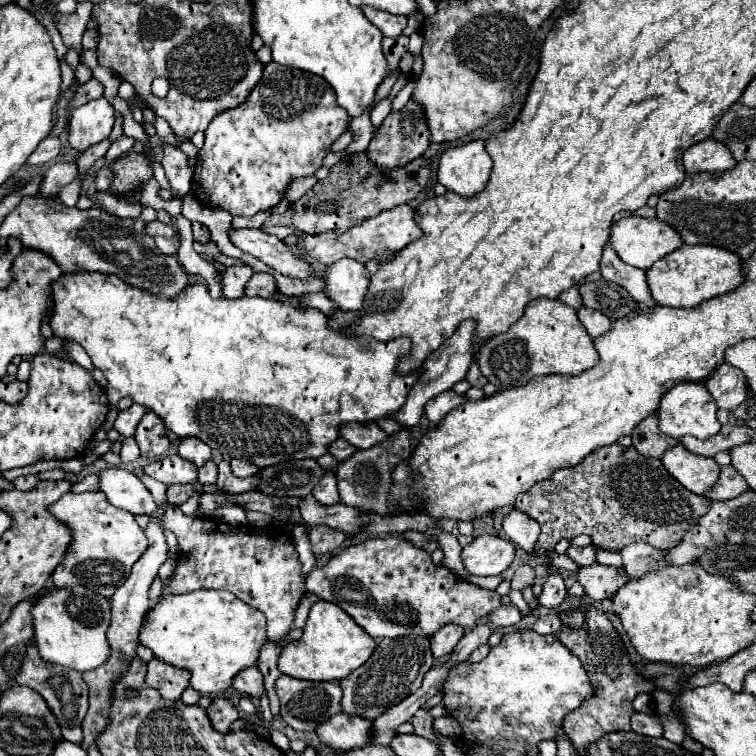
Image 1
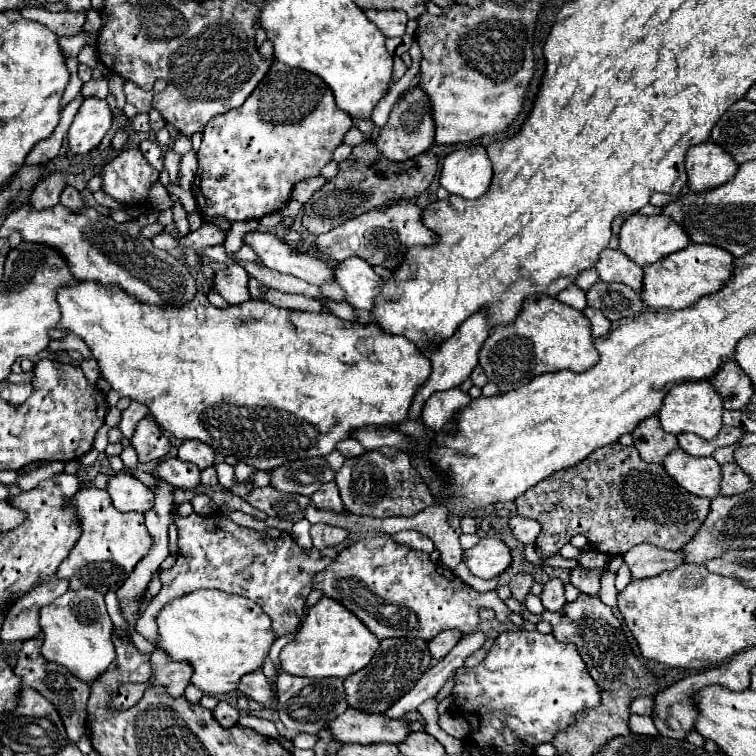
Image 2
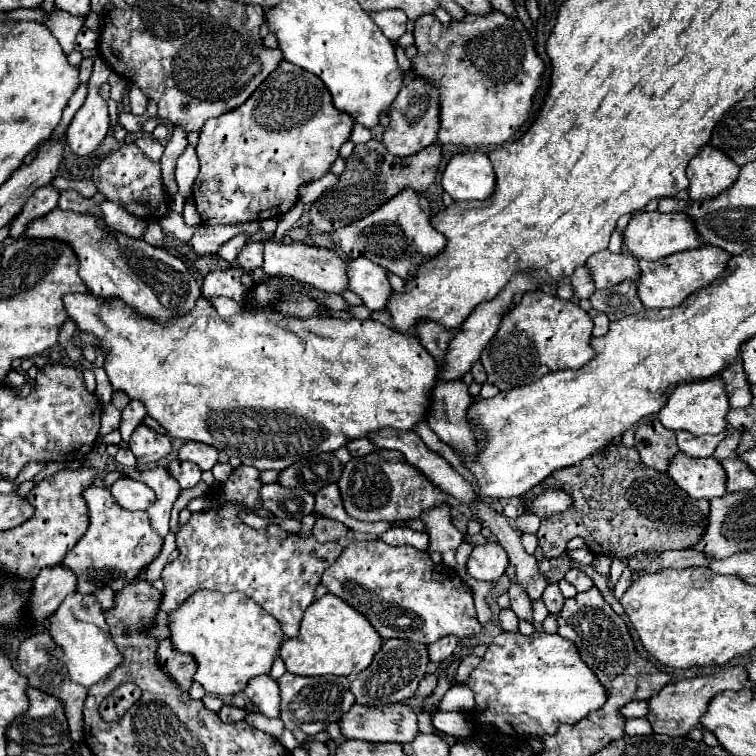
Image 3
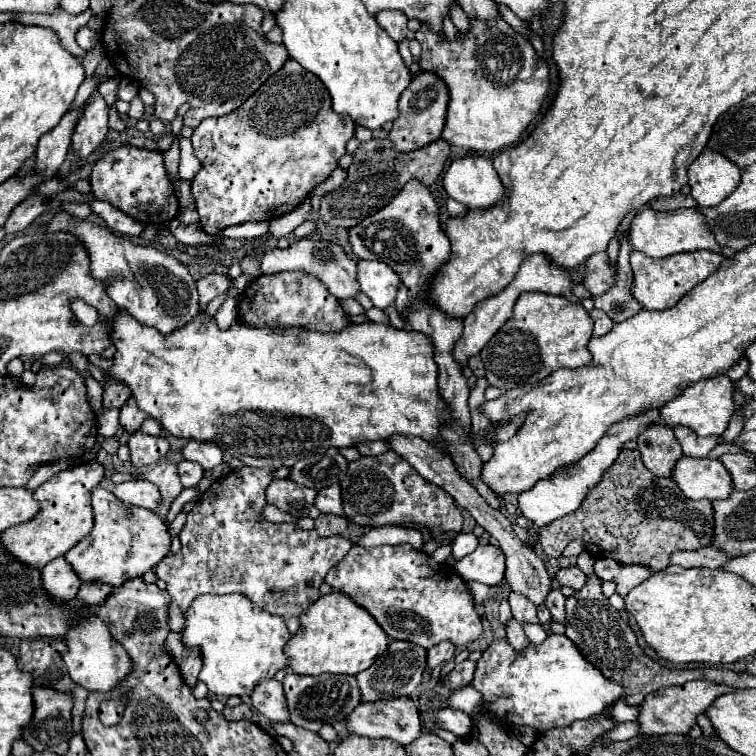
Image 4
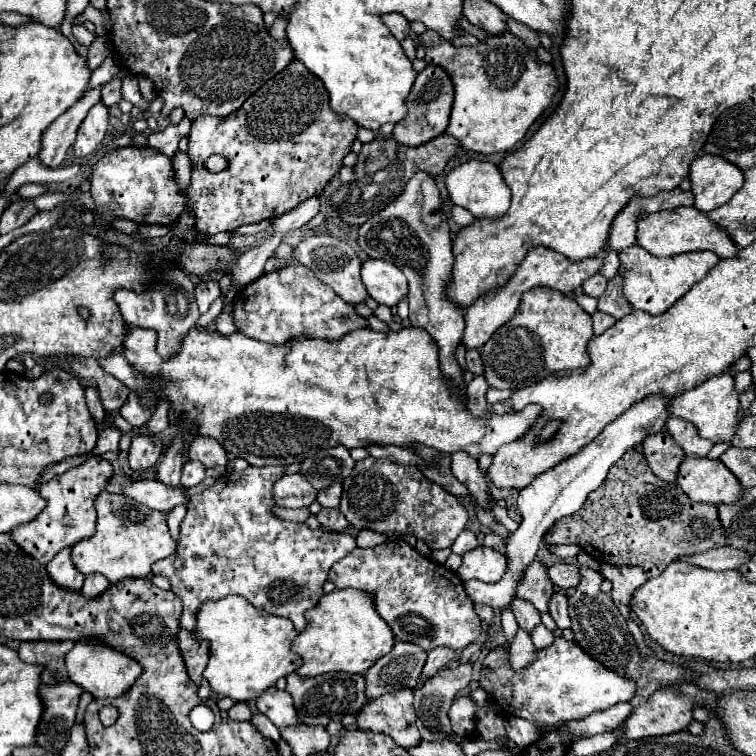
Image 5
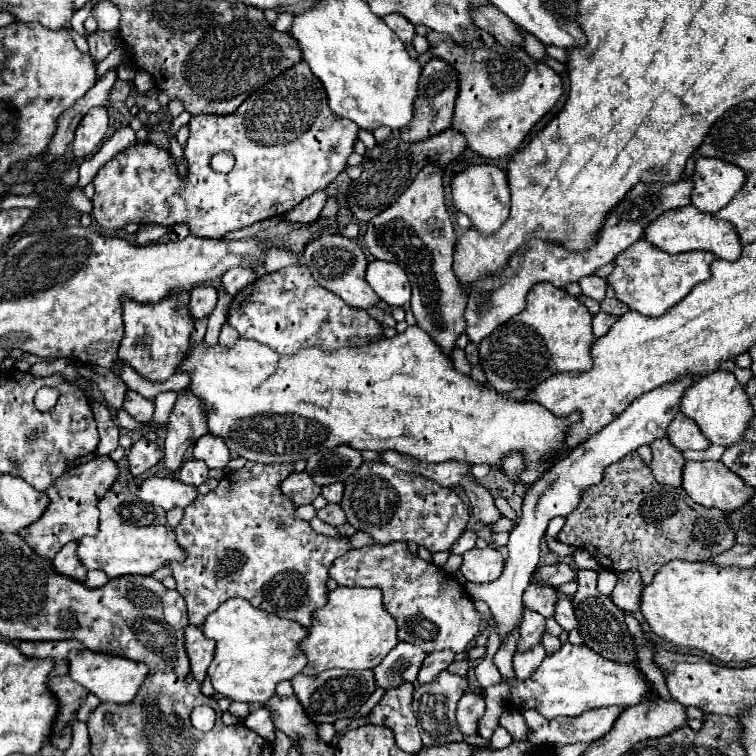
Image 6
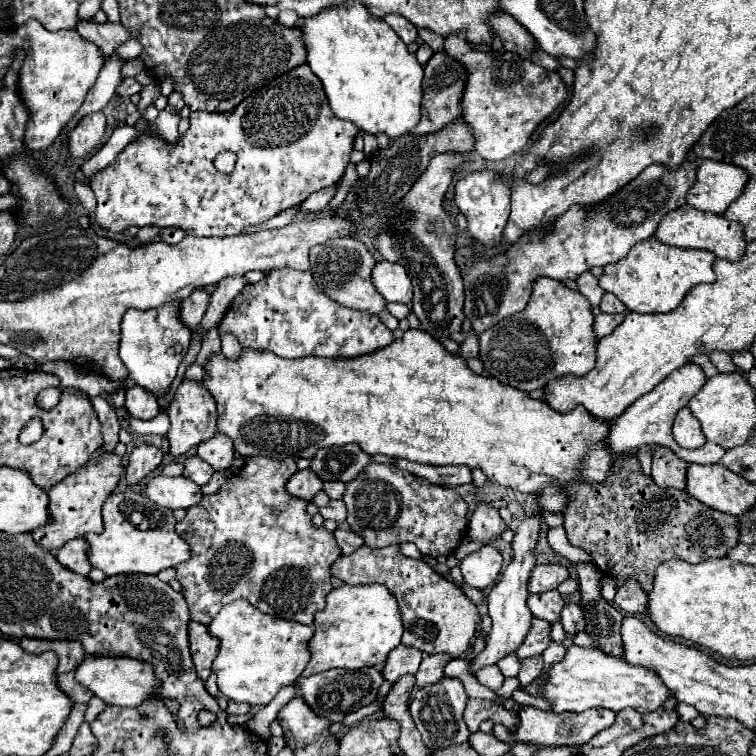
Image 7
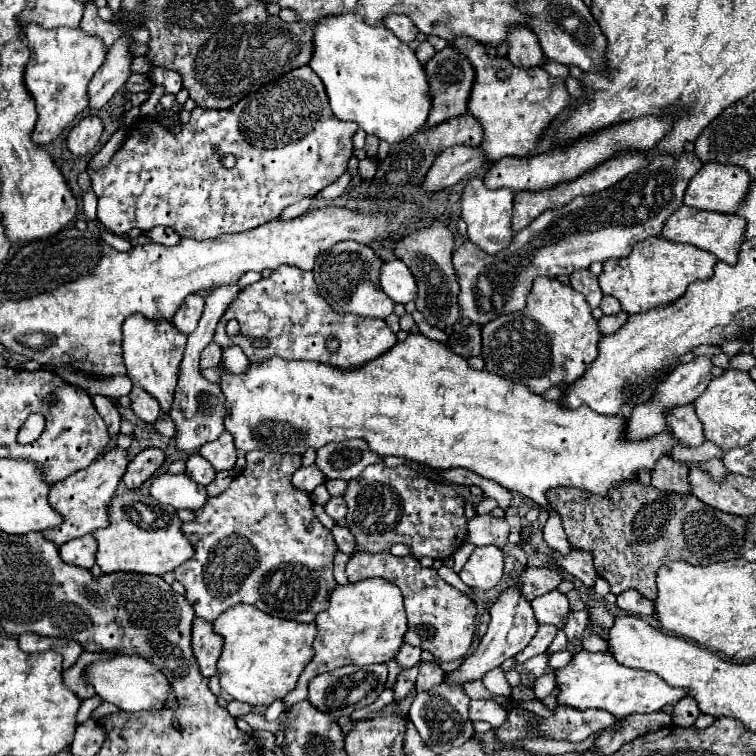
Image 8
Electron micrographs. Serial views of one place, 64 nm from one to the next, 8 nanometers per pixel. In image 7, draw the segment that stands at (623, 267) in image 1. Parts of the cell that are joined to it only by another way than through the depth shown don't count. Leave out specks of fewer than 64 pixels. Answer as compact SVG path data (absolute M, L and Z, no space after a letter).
M584 272L576 278L576 286L578 286L578 292L584 294L592 306L600 304L604 290L598 286L598 278L594 278L590 272Z

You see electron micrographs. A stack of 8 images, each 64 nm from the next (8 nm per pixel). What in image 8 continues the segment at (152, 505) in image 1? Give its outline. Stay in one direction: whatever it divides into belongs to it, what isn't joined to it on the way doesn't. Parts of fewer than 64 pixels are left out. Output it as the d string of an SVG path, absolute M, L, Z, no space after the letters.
M160 474L152 486L150 486L150 494L162 502L162 504L170 504L176 510L188 508L188 510L200 510L206 500L206 488L200 486L198 482L194 482L188 474Z

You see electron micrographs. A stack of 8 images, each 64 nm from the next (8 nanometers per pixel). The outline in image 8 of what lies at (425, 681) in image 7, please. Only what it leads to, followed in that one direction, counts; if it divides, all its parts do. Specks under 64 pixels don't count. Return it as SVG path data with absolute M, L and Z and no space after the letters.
M422 662L420 664L420 674L416 680L416 694L422 694L430 690L432 686L438 686L444 680L444 670L438 664L432 662Z

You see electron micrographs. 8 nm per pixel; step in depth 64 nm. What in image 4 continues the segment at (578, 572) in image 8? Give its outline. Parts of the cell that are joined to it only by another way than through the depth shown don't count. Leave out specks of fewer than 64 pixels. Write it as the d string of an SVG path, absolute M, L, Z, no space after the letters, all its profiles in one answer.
M582 552L578 556L578 568L586 574L586 584L582 590L574 592L566 600L566 636L578 646L578 650L584 654L586 660L590 660L604 676L616 680L626 688L624 702L632 706L640 706L648 694L652 694L658 688L684 684L690 680L712 680L716 682L718 668L666 668L660 662L652 660L644 654L644 650L638 646L636 634L628 628L628 624L622 620L616 608L610 606L610 600L602 594L602 580L594 572L594 558L588 552Z

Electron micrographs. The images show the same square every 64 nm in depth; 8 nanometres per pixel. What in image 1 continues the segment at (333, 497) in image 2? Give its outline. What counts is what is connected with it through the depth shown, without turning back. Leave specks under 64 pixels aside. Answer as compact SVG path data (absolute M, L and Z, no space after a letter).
M328 472L324 476L324 482L320 482L320 486L312 492L312 496L324 506L332 506L332 504L340 502L340 496L338 496L338 490L336 490L336 476L334 476L334 472Z

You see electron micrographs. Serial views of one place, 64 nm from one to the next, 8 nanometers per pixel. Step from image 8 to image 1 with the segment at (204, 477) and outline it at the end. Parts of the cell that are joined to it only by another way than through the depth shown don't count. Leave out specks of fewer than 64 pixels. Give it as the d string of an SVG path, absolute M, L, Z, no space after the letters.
M166 456L162 460L150 462L144 466L144 472L148 476L152 476L154 480L164 482L166 486L170 486L170 484L194 484L198 480L198 468L180 456Z

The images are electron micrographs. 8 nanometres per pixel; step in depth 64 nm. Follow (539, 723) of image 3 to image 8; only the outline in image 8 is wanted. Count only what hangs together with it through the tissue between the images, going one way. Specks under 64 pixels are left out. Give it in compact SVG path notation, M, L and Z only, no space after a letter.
M576 652L572 662L556 670L556 682L560 686L560 696L558 704L572 706L578 710L588 710L588 708L600 708L610 714L614 714L618 720L626 718L630 714L642 714L642 712L658 712L668 704L676 704L682 698L688 696L686 688L672 688L668 682L664 682L660 676L636 668L626 668L618 664L612 654L608 652Z

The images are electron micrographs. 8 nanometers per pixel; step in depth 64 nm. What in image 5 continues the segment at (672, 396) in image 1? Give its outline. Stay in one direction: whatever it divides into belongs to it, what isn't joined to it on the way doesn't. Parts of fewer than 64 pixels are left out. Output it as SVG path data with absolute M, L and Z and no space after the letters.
M722 372L722 374L716 374L708 380L704 380L696 388L686 390L678 398L674 398L670 404L672 404L670 406L672 416L688 420L690 424L694 424L698 428L702 438L712 440L714 444L716 442L730 444L736 434L736 428L740 424L740 394L734 388L734 378L730 372Z

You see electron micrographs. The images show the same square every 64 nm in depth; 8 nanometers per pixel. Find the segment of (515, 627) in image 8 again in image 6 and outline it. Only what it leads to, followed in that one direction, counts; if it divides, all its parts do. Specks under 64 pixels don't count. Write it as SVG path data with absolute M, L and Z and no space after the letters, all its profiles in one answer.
M682 374L682 378L678 378L676 382L666 382L664 386L658 386L656 390L642 394L640 398L636 398L636 402L632 402L632 406L628 406L628 410L624 410L624 414L620 414L616 420L612 420L600 432L590 436L580 446L576 446L564 460L560 460L552 468L552 474L548 474L546 478L540 478L540 482L536 482L536 486L528 488L524 506L522 506L522 520L510 532L510 540L506 546L510 554L508 554L508 560L506 560L506 566L504 566L500 578L494 582L488 582L484 586L476 586L472 582L466 584L466 590L470 590L472 598L480 598L490 606L490 614L496 620L496 632L500 636L500 644L504 644L504 640L514 630L520 630L520 624L524 618L522 594L530 584L534 570L538 568L540 538L544 536L550 518L566 516L568 512L572 512L578 506L584 488L600 482L606 466L610 466L612 462L618 462L626 454L638 450L638 446L642 446L642 444L652 444L654 440L666 438L668 424L680 412L682 396L686 394L688 388L692 388L696 384L696 380L698 378L692 374Z

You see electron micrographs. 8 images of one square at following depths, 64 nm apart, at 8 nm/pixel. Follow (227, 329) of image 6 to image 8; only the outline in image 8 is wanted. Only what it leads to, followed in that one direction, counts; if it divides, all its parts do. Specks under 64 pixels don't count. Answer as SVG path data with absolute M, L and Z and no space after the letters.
M232 346L232 348L224 350L224 354L222 354L222 364L224 364L226 370L232 372L232 374L244 374L244 372L250 368L250 362L248 362L246 354L244 354L238 346Z

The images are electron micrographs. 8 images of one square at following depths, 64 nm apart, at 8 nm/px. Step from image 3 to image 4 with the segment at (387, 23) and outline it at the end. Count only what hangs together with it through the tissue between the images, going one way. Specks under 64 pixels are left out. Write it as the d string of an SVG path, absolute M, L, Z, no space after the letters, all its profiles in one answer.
M384 10L384 12L376 14L376 20L396 42L406 38L406 32L408 32L406 22L408 22L408 18L404 18L404 14L400 14L396 10Z

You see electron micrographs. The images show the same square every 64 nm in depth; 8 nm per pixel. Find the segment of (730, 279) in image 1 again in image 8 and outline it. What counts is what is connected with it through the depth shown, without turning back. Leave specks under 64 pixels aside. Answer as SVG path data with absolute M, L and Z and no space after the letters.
M654 236L654 238L648 238L644 242L638 242L632 250L632 254L628 254L626 258L620 258L620 260L606 260L604 262L604 270L600 274L600 288L604 294L608 296L614 296L620 304L622 304L622 310L628 312L628 314L640 314L640 312L646 312L650 308L656 308L656 306L664 306L668 302L674 302L676 298L680 298L684 294L684 290L688 288L688 284L696 282L696 280L708 280L712 278L712 270L714 270L714 264L718 262L718 258L710 252L704 252L696 246L690 246L690 244L676 244L676 242L670 242L662 236Z

